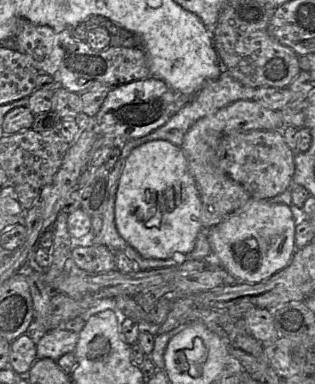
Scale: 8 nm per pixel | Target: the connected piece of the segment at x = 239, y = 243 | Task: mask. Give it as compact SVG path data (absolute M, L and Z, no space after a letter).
M250 198L238 211L210 229L212 256L238 282L256 284L274 276L292 259L295 216L284 204Z

